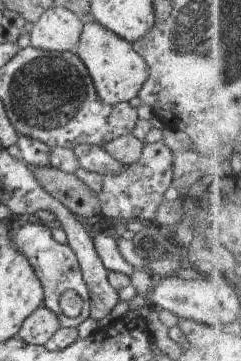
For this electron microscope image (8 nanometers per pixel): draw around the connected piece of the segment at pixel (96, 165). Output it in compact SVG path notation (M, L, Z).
M80 144L73 147L79 167L99 174L119 174L123 164L113 158L102 146L94 144Z

